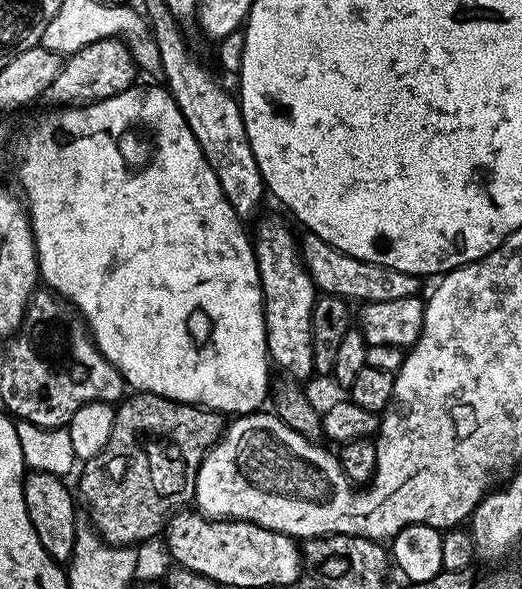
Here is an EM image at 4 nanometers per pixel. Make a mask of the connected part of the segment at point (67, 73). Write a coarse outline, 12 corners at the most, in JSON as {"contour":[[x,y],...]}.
{"contour":[[124,40],[64,58],[47,97],[61,107],[126,93],[137,69]]}

